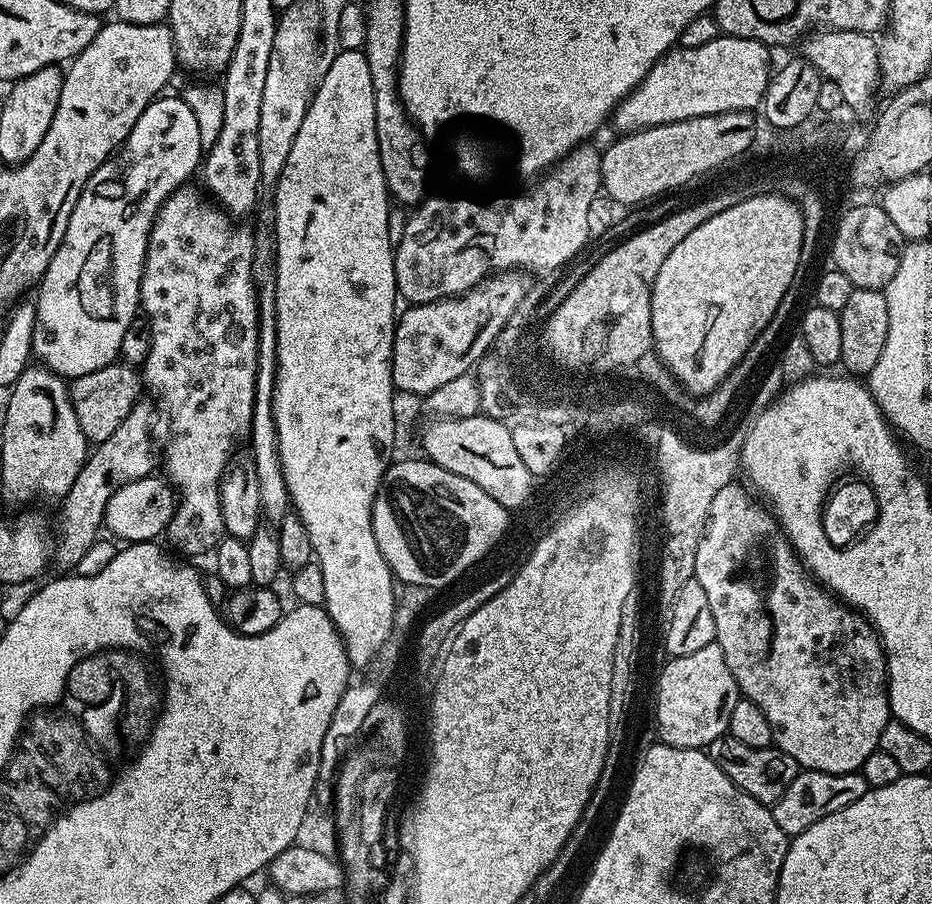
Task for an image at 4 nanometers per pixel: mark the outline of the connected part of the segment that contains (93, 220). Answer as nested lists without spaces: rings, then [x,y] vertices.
[[[168,95],[152,99],[115,155],[90,174],[88,184],[74,206],[74,214],[70,214],[66,234],[54,258],[50,258],[44,277],[38,281],[40,293],[34,296],[36,317],[32,355],[43,367],[59,376],[71,378],[90,374],[94,370],[102,370],[102,366],[113,363],[119,357],[122,338],[138,316],[140,279],[154,218],[162,202],[170,198],[174,190],[185,187],[191,181],[188,179],[192,171],[201,167],[198,118],[194,118],[194,110],[190,110],[179,95]]]

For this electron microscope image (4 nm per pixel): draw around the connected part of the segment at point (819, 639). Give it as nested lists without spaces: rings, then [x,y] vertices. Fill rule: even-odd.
[[[733,482],[722,486],[718,494],[714,494],[714,502],[710,502],[708,520],[704,523],[704,532],[696,547],[696,574],[694,579],[702,582],[702,590],[706,590],[706,598],[710,602],[710,611],[714,613],[715,643],[722,646],[722,654],[726,654],[726,666],[730,666],[730,674],[734,674],[736,684],[747,699],[754,701],[758,710],[766,714],[766,722],[770,722],[772,742],[781,748],[801,769],[810,772],[829,772],[830,774],[846,774],[858,772],[860,767],[870,758],[870,754],[880,747],[882,730],[888,725],[890,709],[888,706],[888,670],[884,659],[884,647],[876,629],[856,611],[849,608],[842,600],[837,600],[827,588],[816,583],[806,571],[799,556],[792,548],[792,543],[784,535],[776,517],[763,503],[752,501],[753,493],[747,487],[739,488]]]

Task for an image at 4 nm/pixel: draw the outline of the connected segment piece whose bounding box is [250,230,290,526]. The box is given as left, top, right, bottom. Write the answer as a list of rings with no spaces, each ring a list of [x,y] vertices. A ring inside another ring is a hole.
[[[262,230],[256,232],[256,299],[260,305],[260,325],[258,326],[258,364],[256,370],[256,393],[252,411],[250,459],[254,474],[258,478],[258,502],[263,519],[269,525],[277,526],[285,514],[289,513],[290,501],[286,490],[286,480],[282,474],[282,462],[278,454],[278,430],[274,426],[272,399],[276,381],[276,270],[274,267],[274,240]]]

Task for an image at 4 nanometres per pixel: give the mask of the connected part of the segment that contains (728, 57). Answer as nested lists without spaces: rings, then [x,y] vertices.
[[[723,34],[702,46],[677,46],[661,56],[644,81],[616,107],[610,124],[617,128],[617,133],[627,134],[710,114],[759,109],[770,79],[768,52],[767,44]]]

